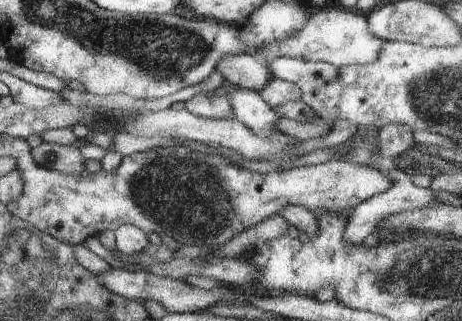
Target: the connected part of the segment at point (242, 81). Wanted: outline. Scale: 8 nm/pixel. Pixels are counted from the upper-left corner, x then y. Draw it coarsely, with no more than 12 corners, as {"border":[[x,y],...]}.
{"border":[[248,54],[226,56],[215,67],[221,80],[259,92],[272,77]]}

